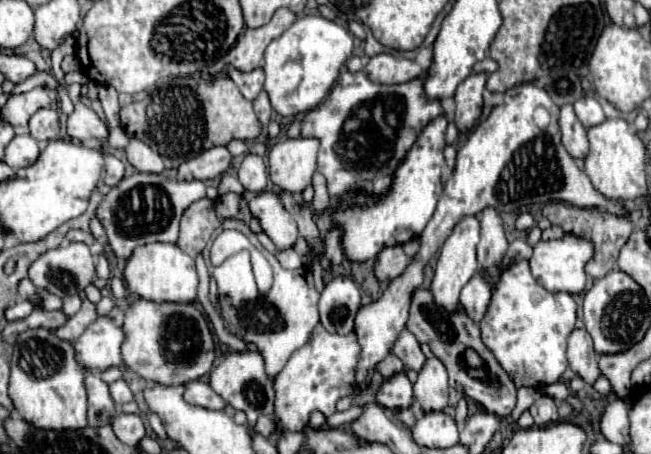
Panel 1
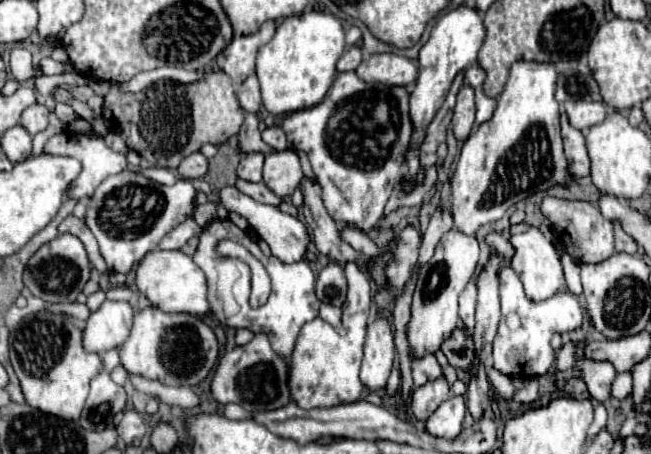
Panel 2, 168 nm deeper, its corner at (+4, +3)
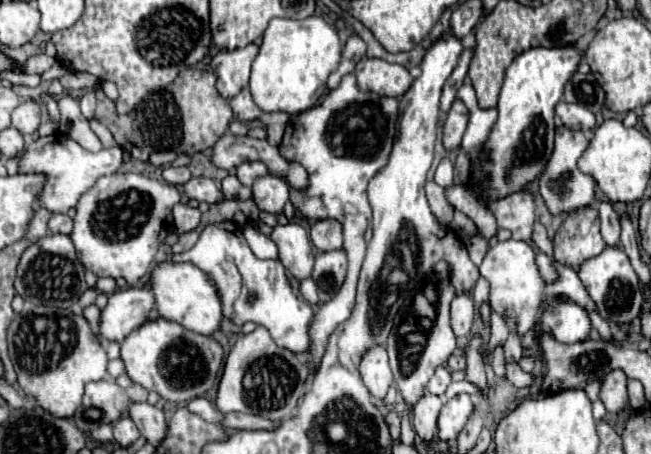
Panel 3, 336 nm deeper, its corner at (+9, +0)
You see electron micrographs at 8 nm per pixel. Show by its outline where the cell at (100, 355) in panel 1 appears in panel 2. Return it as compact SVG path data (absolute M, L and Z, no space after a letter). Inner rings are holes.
M105 300L97 312L93 312L85 326L83 346L87 350L103 354L111 348L119 348L131 332L135 308L129 302Z

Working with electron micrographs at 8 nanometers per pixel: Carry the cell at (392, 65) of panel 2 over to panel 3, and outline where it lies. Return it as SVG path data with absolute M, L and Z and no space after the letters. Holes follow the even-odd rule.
M368 57L360 59L354 75L362 91L374 91L378 95L388 95L388 97L404 95L414 81L414 77L408 73L406 67Z

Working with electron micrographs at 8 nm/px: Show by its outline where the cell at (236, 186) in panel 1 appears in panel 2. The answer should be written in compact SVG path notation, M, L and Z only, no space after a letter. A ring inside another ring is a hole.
M237 178L235 186L237 186L237 190L239 190L239 192L243 192L243 194L247 194L247 196L255 198L257 202L271 204L271 206L277 206L277 204L281 202L281 198L277 198L275 194L271 194L271 190L267 190L267 186L265 186L263 182L257 182L257 184L253 184L253 182L247 182L247 180L241 180L241 178Z

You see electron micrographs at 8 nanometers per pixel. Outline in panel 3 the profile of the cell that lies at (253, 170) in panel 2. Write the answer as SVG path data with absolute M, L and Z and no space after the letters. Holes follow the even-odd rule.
M252 161L252 163L242 163L238 169L236 169L236 177L240 179L242 185L252 185L256 177L262 177L268 173L268 167L260 161Z

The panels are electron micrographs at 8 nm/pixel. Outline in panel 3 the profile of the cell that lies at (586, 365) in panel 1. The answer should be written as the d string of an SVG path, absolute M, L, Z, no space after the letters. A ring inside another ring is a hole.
M620 369L610 371L602 379L600 387L600 399L610 413L620 413L622 409L628 407L628 393L626 393L626 375Z

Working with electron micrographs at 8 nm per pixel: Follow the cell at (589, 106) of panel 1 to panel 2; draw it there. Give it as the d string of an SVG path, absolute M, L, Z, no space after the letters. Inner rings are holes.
M565 102L565 112L569 122L577 130L587 130L607 116L607 108L603 102Z

